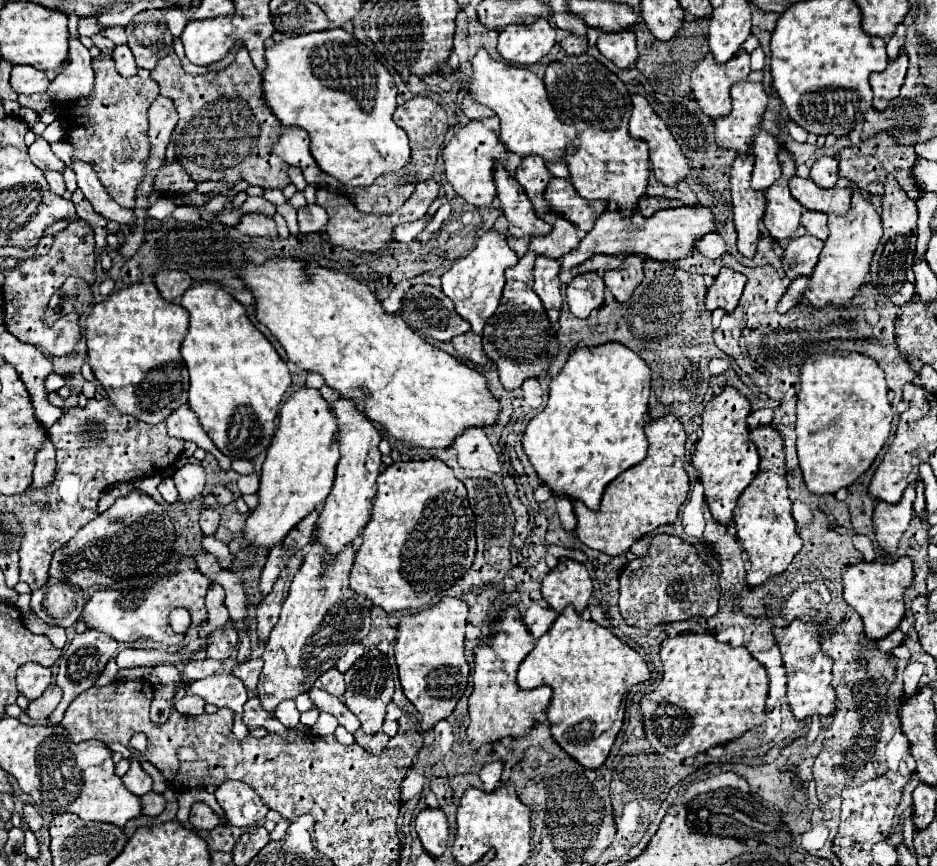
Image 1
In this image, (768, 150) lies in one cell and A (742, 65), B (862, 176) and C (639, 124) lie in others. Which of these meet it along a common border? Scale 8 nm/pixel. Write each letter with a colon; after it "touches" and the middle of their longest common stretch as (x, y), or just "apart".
A: apart
B: apart
C: apart

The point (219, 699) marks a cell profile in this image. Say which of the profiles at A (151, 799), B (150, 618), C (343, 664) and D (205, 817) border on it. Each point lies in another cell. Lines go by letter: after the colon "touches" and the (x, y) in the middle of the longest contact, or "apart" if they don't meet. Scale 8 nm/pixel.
A: apart
B: apart
C: apart
D: apart

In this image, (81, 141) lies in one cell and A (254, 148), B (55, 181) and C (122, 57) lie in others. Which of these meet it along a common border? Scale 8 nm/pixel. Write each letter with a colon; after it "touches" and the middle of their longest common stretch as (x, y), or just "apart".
A: touches (157, 84)
B: apart
C: touches (118, 71)

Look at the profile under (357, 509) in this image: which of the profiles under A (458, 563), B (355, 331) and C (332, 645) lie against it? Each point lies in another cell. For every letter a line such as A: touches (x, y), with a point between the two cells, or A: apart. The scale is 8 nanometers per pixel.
A: touches (372, 503)
B: touches (359, 408)
C: touches (328, 551)

